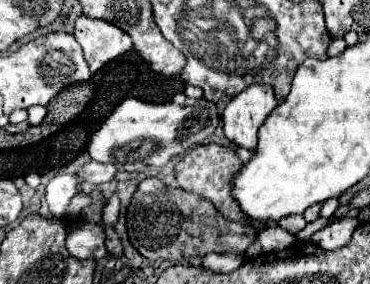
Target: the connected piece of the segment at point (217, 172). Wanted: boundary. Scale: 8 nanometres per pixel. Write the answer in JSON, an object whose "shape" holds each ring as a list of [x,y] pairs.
{"shape":[[[206,143],[206,145],[198,145],[194,147],[184,159],[180,159],[176,163],[176,181],[178,185],[184,189],[184,191],[190,191],[190,193],[198,193],[200,197],[212,201],[216,205],[216,209],[230,221],[250,221],[254,227],[261,229],[265,227],[276,226],[275,221],[266,221],[265,224],[262,221],[246,219],[242,213],[240,213],[240,207],[238,203],[234,203],[232,195],[230,195],[230,177],[234,177],[234,173],[242,167],[242,161],[236,157],[234,149],[230,147],[222,147],[222,145],[216,145],[216,143]]]}

